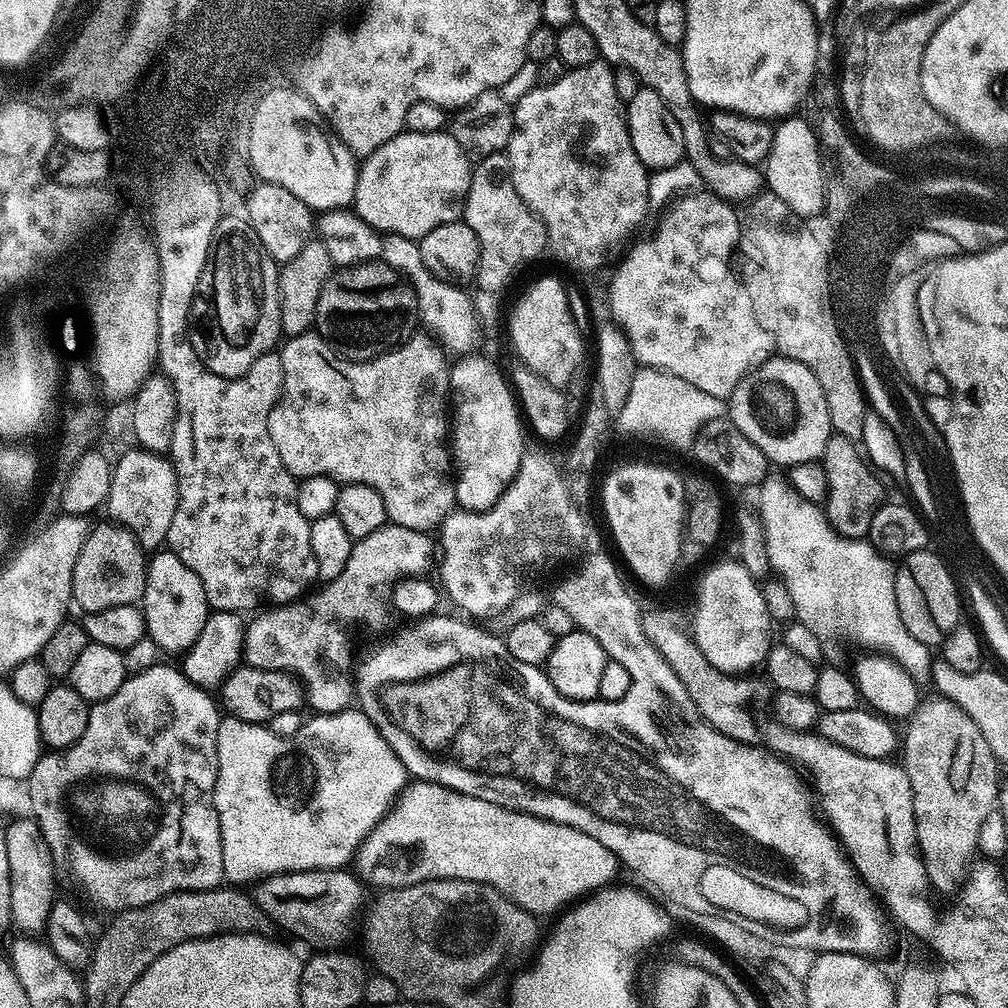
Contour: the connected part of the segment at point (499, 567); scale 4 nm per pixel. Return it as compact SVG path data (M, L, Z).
M525 451L516 477L508 488L485 512L453 510L438 525L438 568L440 564L439 587L443 595L452 599L463 615L496 616L503 614L522 595L520 583L528 584L535 576L544 576L555 568L563 566L582 552L586 528L584 516L576 509L577 501L567 492L567 482L558 464L544 452Z

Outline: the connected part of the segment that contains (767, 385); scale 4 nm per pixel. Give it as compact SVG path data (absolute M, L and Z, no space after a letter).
M779 354L745 376L727 401L726 412L732 424L738 426L773 465L819 461L826 450L826 442L834 434L826 394L822 394L818 378L800 362Z

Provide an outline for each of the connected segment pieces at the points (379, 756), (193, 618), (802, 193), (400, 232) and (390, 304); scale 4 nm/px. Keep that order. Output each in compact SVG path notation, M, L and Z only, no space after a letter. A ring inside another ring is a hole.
M345 710L342 712L329 712L316 714L305 719L298 734L293 736L275 736L263 724L251 724L230 715L225 715L218 726L218 778L214 786L214 806L220 823L222 834L222 866L224 867L224 880L232 886L255 885L266 876L275 876L278 872L309 872L319 868L339 868L353 863L354 857L359 852L362 842L389 809L396 803L400 794L409 783L408 771L402 766L398 754L390 750L386 738L366 718L366 714L359 710Z
M160 550L148 560L148 577L144 587L142 611L146 634L159 646L161 653L183 654L194 646L202 626L210 615L206 590L202 590L202 578L178 558L171 550Z
M793 114L781 119L775 125L774 142L767 161L763 165L762 176L766 181L767 191L772 192L778 198L782 198L782 202L786 202L786 206L790 206L790 210L794 210L794 214L798 214L801 218L816 215L819 217L824 212L824 176L823 168L820 165L817 129L815 127L811 128L806 121L799 120L798 117L799 115Z
M405 130L378 146L359 165L354 211L381 234L419 241L434 226L463 217L473 167L451 131L418 134Z
M373 262L370 264L356 264L353 268L342 268L333 271L332 277L326 282L326 286L322 286L322 294L318 298L318 310L316 311L316 322L314 325L315 331L323 336L337 352L346 360L372 360L375 356L380 356L384 352L391 352L393 348L400 347L409 336L413 335L414 329L417 327L418 317L416 314L416 295L408 287L402 277L397 274L390 265L383 262Z

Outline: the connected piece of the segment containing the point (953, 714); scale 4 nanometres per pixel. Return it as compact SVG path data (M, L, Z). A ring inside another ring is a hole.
M935 698L921 703L909 721L910 728L902 738L902 767L907 771L912 790L912 813L915 816L916 843L924 864L924 876L942 894L955 895L965 884L974 866L979 848L978 835L983 819L995 811L999 801L1000 763L990 749L977 724L961 708L949 700Z

